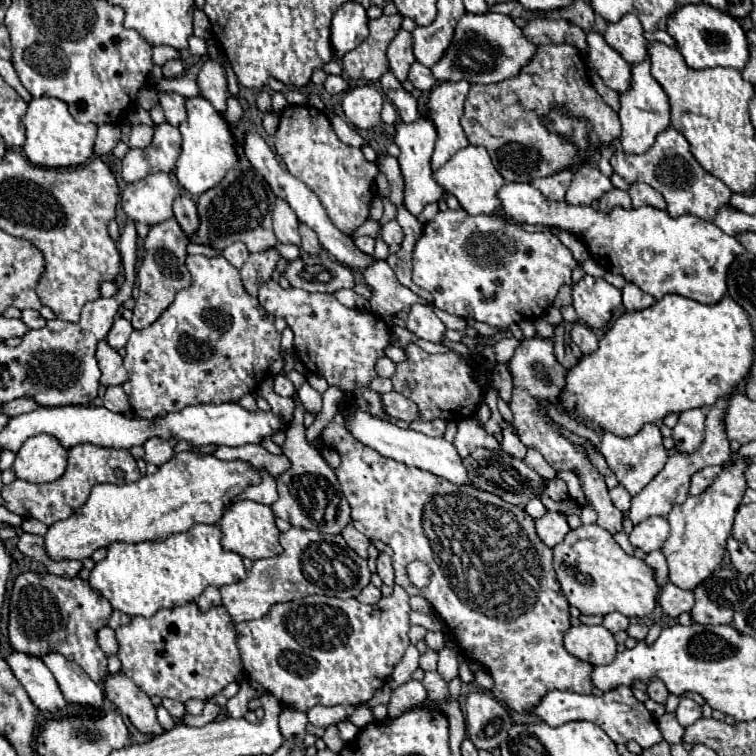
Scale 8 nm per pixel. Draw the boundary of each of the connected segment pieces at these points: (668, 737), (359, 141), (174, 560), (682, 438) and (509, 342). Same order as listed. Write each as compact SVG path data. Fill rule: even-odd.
M664 714L664 716L660 716L656 722L658 722L658 728L660 728L660 732L662 732L662 736L664 736L664 740L666 740L668 744L682 742L684 728L678 724L678 720L676 720L674 714Z
M334 116L334 118L330 118L330 122L332 122L338 138L340 138L344 144L348 144L348 146L366 146L366 140L364 140L364 138L356 132L356 128L352 128L346 120L342 120L340 116Z
M194 524L190 530L172 534L162 542L114 542L108 546L108 556L90 572L90 586L102 592L112 608L128 616L150 618L162 608L184 606L196 600L208 586L220 588L246 578L242 558L236 552L224 550L220 540L218 524Z
M700 408L686 410L680 414L678 424L672 428L674 448L682 454L692 454L704 440L704 412Z
M502 338L502 340L498 340L498 344L494 346L494 350L496 350L496 362L508 364L508 360L512 358L512 354L514 354L518 344L520 342L516 338Z

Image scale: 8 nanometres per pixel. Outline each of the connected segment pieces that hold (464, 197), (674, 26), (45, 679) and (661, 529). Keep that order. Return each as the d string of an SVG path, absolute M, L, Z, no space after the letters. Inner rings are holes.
M466 146L466 148L458 150L442 168L434 170L432 176L444 188L444 192L458 198L462 210L466 210L470 216L492 214L500 206L496 192L498 192L498 188L502 188L502 184L506 180L502 180L498 170L492 166L490 156L488 156L486 148L482 148L482 146Z
M688 4L678 8L668 20L668 32L678 42L678 50L682 52L686 64L690 68L716 68L730 66L742 70L748 62L748 42L740 24L728 16L726 12L718 12L718 8L710 8L710 4Z
M12 652L6 662L12 668L14 676L26 688L32 702L42 712L54 714L54 712L60 712L66 708L68 702L62 696L56 678L52 676L52 672L46 668L46 664L40 658L32 658L32 656L26 656L20 652Z
M654 516L654 518L648 518L634 526L634 530L630 534L630 542L634 548L640 548L642 552L652 552L652 550L662 548L668 534L670 534L668 520Z

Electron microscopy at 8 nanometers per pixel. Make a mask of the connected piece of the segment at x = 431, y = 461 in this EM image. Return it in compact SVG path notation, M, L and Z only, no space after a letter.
M356 412L354 418L348 420L348 430L356 436L356 440L360 440L362 444L378 450L382 456L394 458L398 462L404 462L408 466L416 466L422 470L428 470L436 476L446 478L452 484L470 484L470 478L466 476L466 468L462 468L462 458L458 456L454 444L446 442L444 438L430 438L422 432L416 430L402 430L396 424L390 424L388 420L380 420L374 418L368 412Z

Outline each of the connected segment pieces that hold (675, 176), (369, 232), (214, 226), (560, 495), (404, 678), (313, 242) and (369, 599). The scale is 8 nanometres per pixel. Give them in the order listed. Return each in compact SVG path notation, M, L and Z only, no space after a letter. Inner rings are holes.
M674 128L664 130L656 138L656 144L650 150L646 150L644 154L638 154L638 156L624 154L618 148L616 154L610 158L610 164L612 164L614 172L618 176L622 176L628 184L644 182L644 184L650 184L654 190L658 190L666 200L666 212L674 218L690 214L690 216L698 216L706 222L712 222L718 208L726 206L730 196L732 196L732 190L722 180L708 174L696 162L696 158L690 152L688 140Z
M366 220L358 230L354 230L350 236L352 238L358 238L358 236L372 236L372 238L376 238L378 236L378 232L380 232L380 224L378 222L374 222L374 220Z
M246 156L240 158L240 164L232 168L226 178L210 188L208 192L198 198L196 208L198 208L198 218L200 226L194 236L190 236L192 242L210 246L218 252L222 252L226 246L232 242L240 240L246 244L248 252L262 252L278 244L274 232L272 232L272 206L276 202L276 194L268 186L268 182L262 178L258 170L246 160Z
M554 478L554 480L550 480L548 486L546 486L546 494L548 494L552 500L560 502L560 500L566 500L566 498L568 498L568 488L566 488L566 484L564 484L560 478Z
M410 646L410 648L404 652L402 660L396 664L396 668L394 668L394 672L392 672L392 676L390 676L390 680L388 680L386 684L388 684L392 690L396 690L398 686L406 684L406 682L410 680L412 672L418 668L418 658L420 658L418 650L416 650L414 646Z
M300 224L300 236L302 236L302 250L306 250L312 256L318 256L322 252L322 244L318 242L318 236L312 228L306 224Z
M368 584L368 586L356 596L356 600L362 602L362 604L376 604L380 598L382 598L382 594L380 594L380 590L378 590L374 584Z

